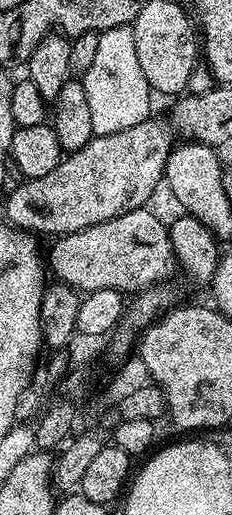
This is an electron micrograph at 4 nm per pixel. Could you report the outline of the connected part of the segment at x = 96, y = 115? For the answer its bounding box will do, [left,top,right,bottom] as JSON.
[81,25,151,136]

